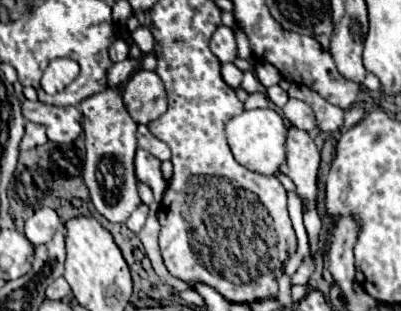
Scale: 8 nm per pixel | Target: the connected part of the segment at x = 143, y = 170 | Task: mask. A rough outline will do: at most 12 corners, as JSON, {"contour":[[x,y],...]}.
{"contour":[[137,148],[135,174],[151,186],[155,200],[167,188],[161,162]]}

